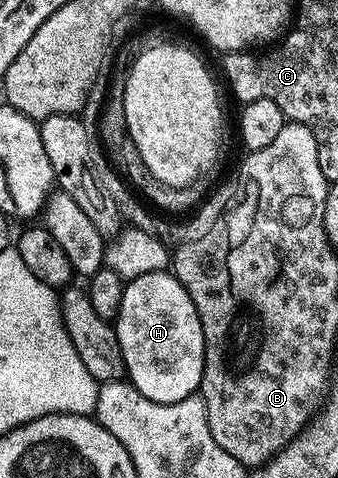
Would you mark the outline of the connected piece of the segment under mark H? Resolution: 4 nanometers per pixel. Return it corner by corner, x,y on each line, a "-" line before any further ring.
156,271
128,280
115,330
128,382
140,395
156,403
174,403
200,388
205,361
203,329
187,289
173,273

